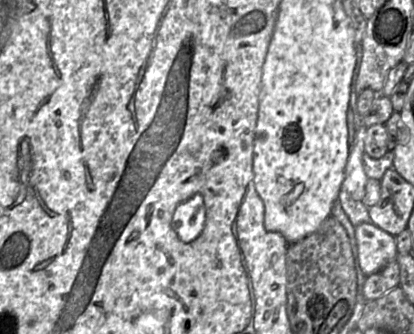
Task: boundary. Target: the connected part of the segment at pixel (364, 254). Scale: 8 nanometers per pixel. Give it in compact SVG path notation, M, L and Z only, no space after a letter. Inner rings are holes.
M371 222L355 227L358 260L362 272L368 276L378 272L398 255L396 237Z

